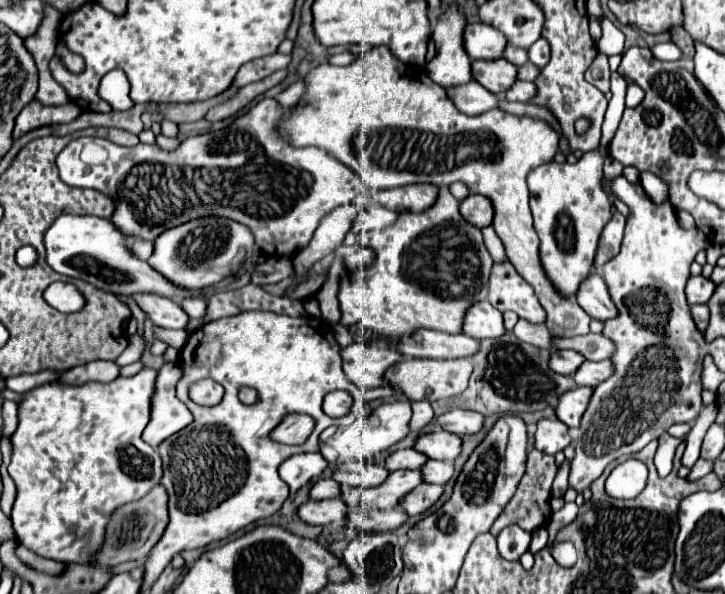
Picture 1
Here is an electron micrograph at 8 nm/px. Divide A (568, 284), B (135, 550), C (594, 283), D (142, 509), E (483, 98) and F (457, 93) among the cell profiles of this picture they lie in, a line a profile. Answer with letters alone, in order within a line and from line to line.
A
B D
C
E F

